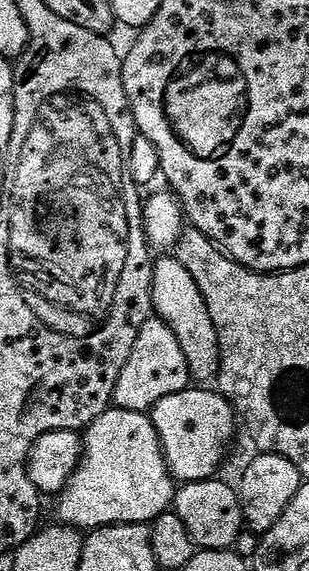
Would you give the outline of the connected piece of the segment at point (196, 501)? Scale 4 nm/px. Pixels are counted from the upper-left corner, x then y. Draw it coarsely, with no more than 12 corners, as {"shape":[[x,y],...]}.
{"shape":[[219,477],[182,484],[173,514],[200,551],[229,551],[243,506]]}

